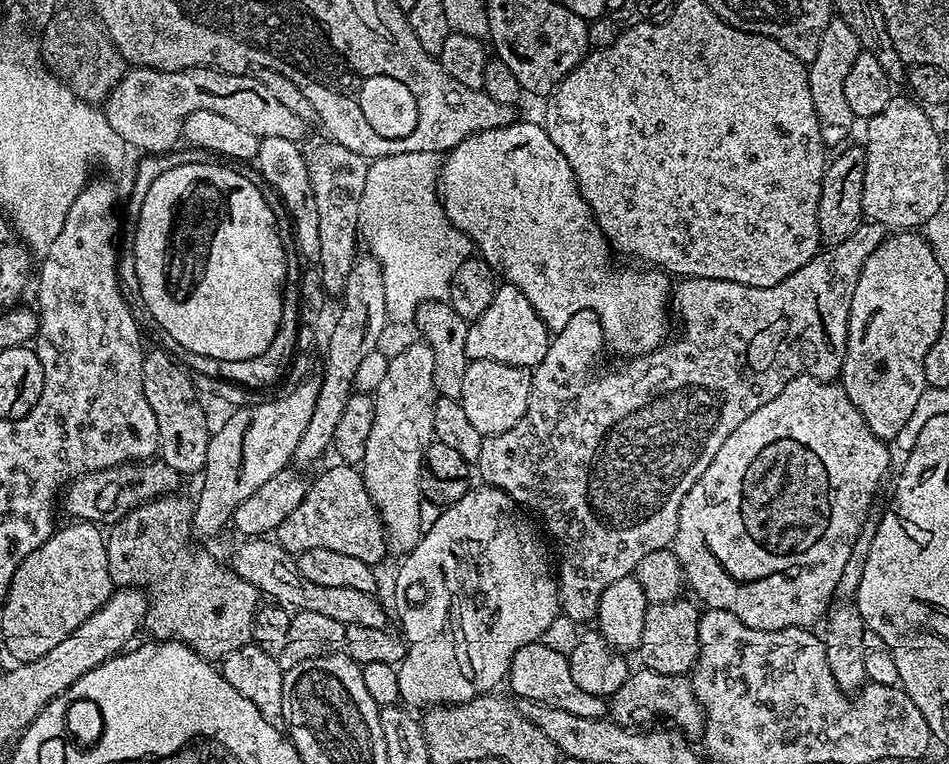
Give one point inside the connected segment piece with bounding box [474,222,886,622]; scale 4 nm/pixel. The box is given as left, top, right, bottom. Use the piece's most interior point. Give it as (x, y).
(605, 459)

